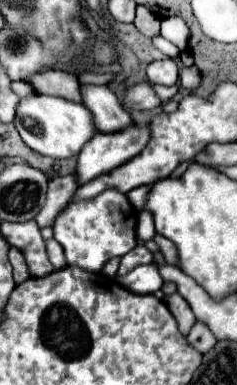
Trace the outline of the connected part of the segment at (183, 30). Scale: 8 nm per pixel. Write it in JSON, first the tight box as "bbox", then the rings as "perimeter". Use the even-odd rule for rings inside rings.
{"bbox":[161,17,189,51],"perimeter":[[[169,17],[161,23],[161,35],[171,41],[179,51],[185,51],[187,47],[187,37],[189,37],[189,27],[181,17]]]}

